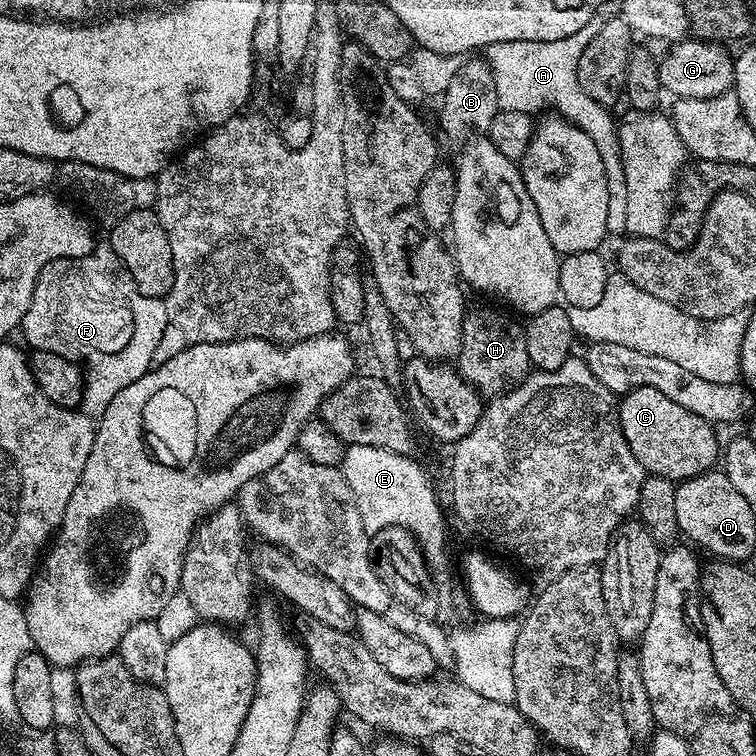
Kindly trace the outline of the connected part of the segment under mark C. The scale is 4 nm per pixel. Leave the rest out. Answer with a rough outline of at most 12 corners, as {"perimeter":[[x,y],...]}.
{"perimeter":[[654,390],[619,397],[618,423],[645,473],[709,471],[717,429]]}

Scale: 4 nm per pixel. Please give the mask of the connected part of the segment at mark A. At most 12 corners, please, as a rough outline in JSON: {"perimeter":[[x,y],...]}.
{"perimeter":[[596,12],[558,42],[486,49],[501,109],[553,108],[594,142],[606,226],[626,233],[617,117],[578,82]]}

